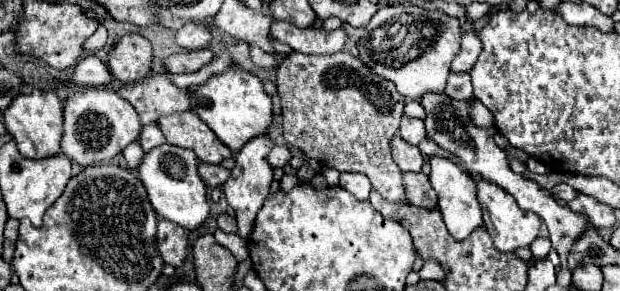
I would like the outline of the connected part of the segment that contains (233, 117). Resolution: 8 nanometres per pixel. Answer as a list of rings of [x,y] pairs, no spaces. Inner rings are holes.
[[[232,66],[228,68],[224,74],[220,76],[212,76],[206,84],[196,86],[190,92],[192,98],[192,106],[190,110],[198,112],[200,118],[204,122],[208,122],[208,126],[212,128],[212,132],[236,154],[246,142],[250,142],[256,136],[262,136],[268,132],[270,124],[272,124],[272,100],[270,96],[264,92],[262,82],[238,68]]]

